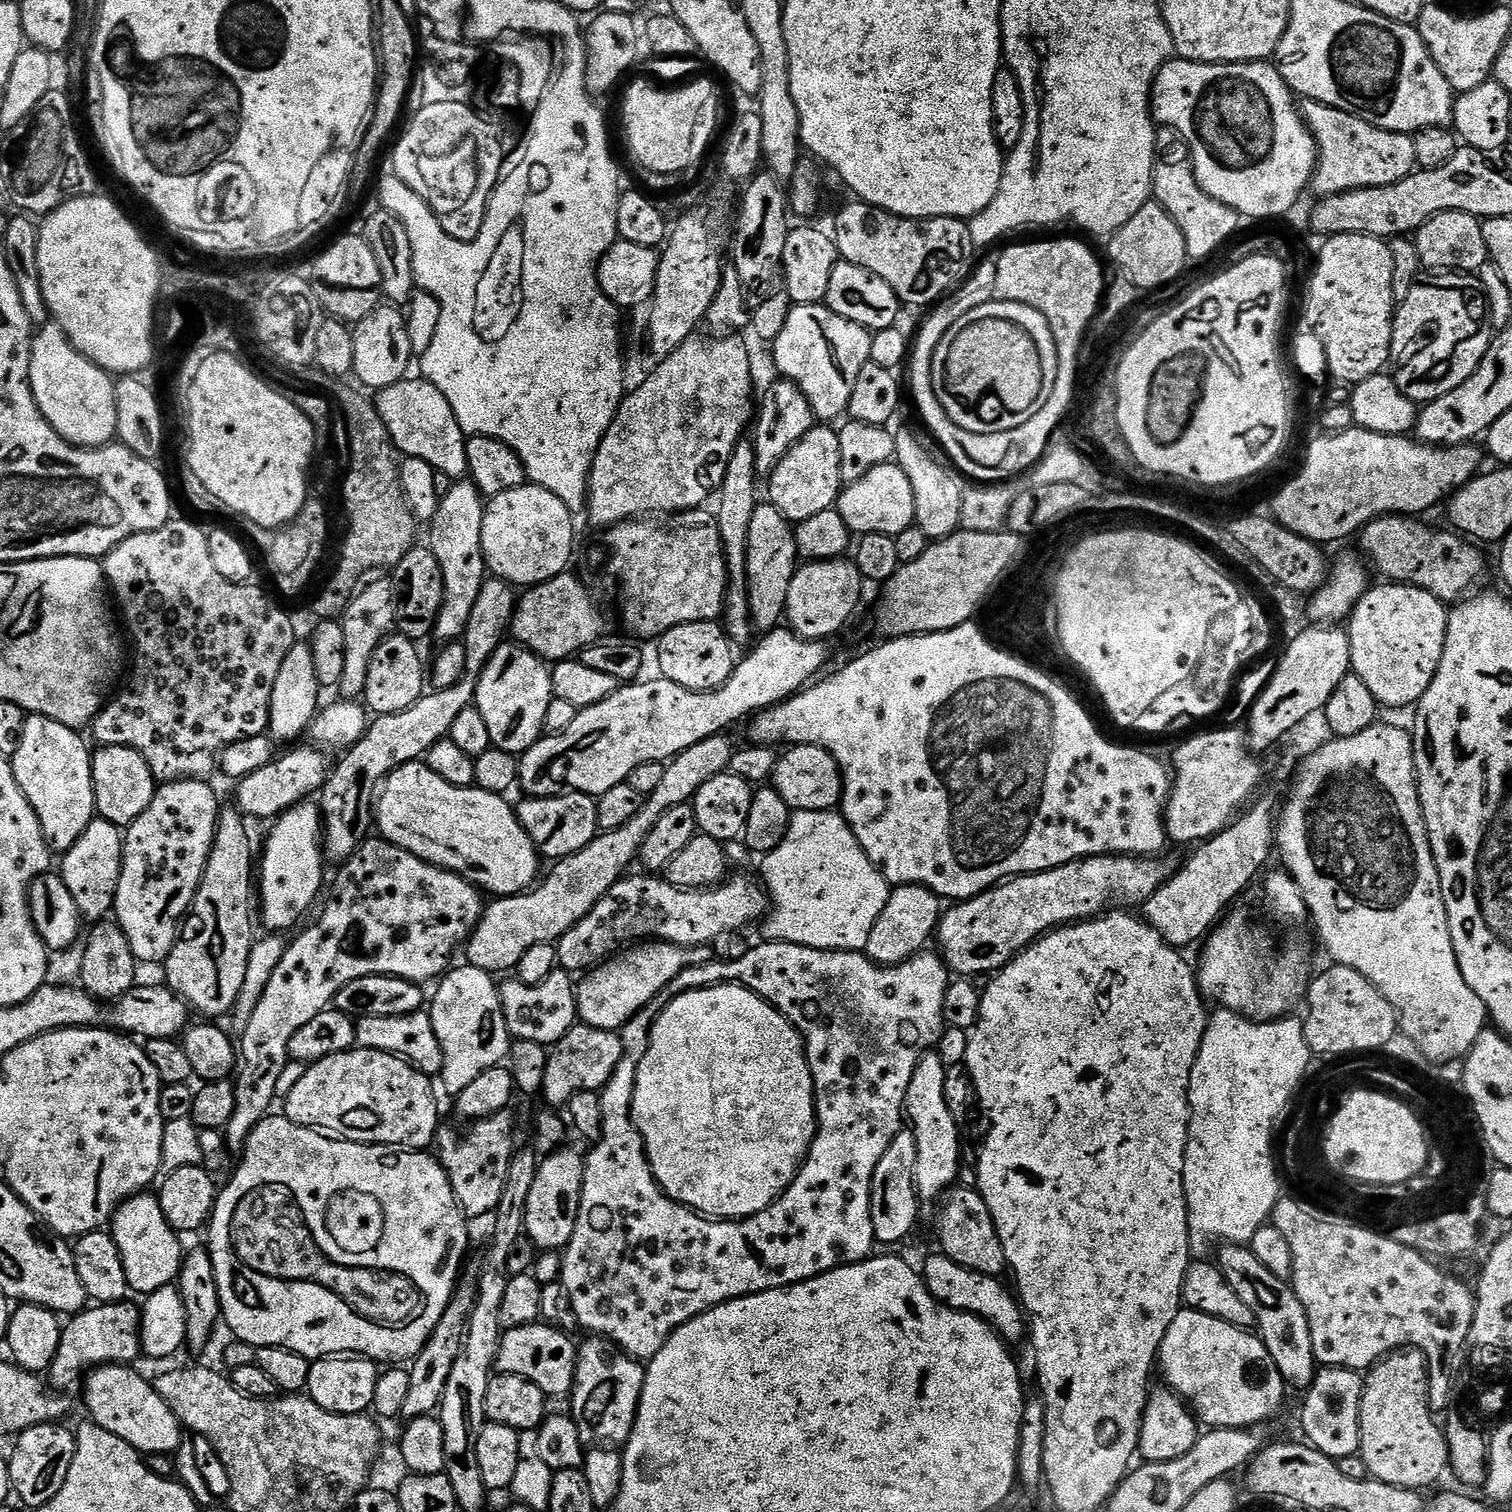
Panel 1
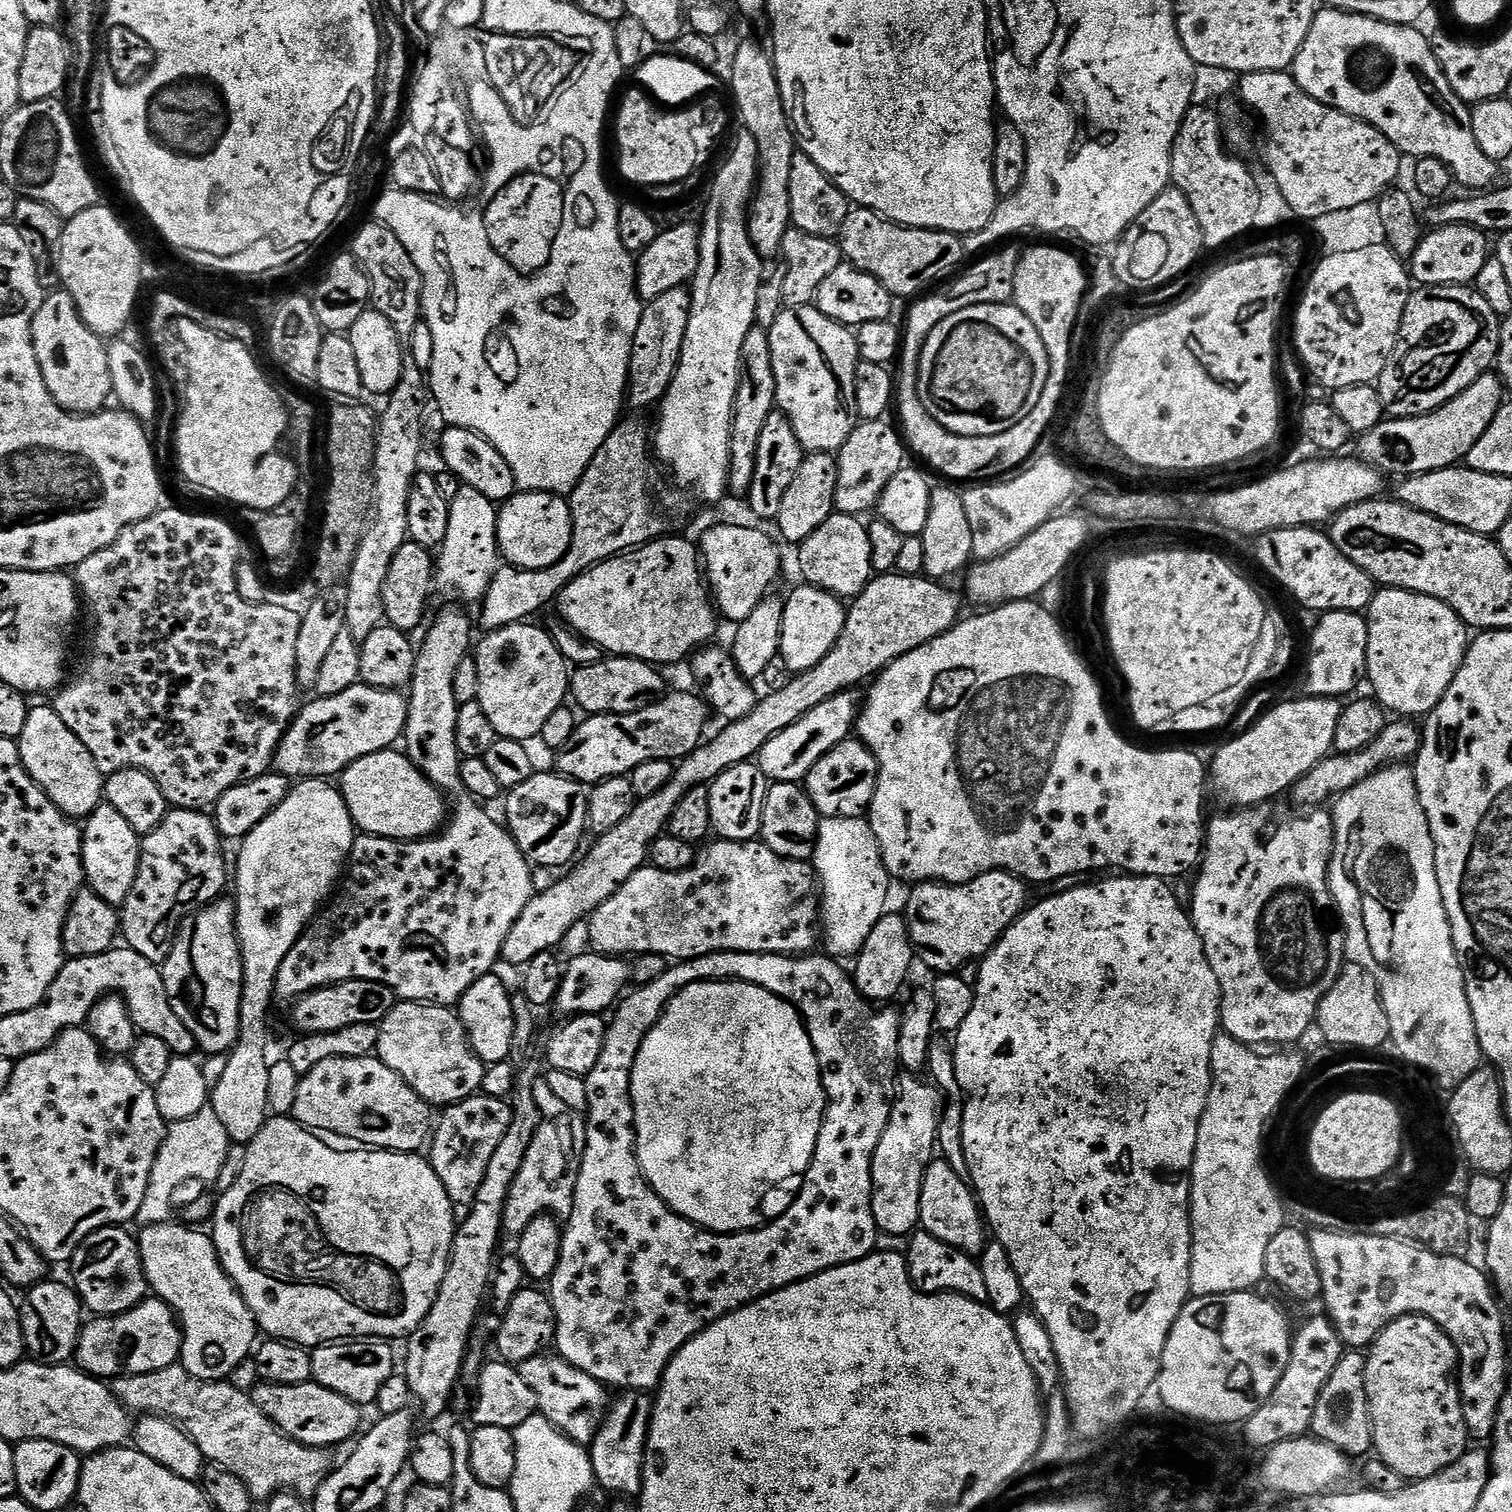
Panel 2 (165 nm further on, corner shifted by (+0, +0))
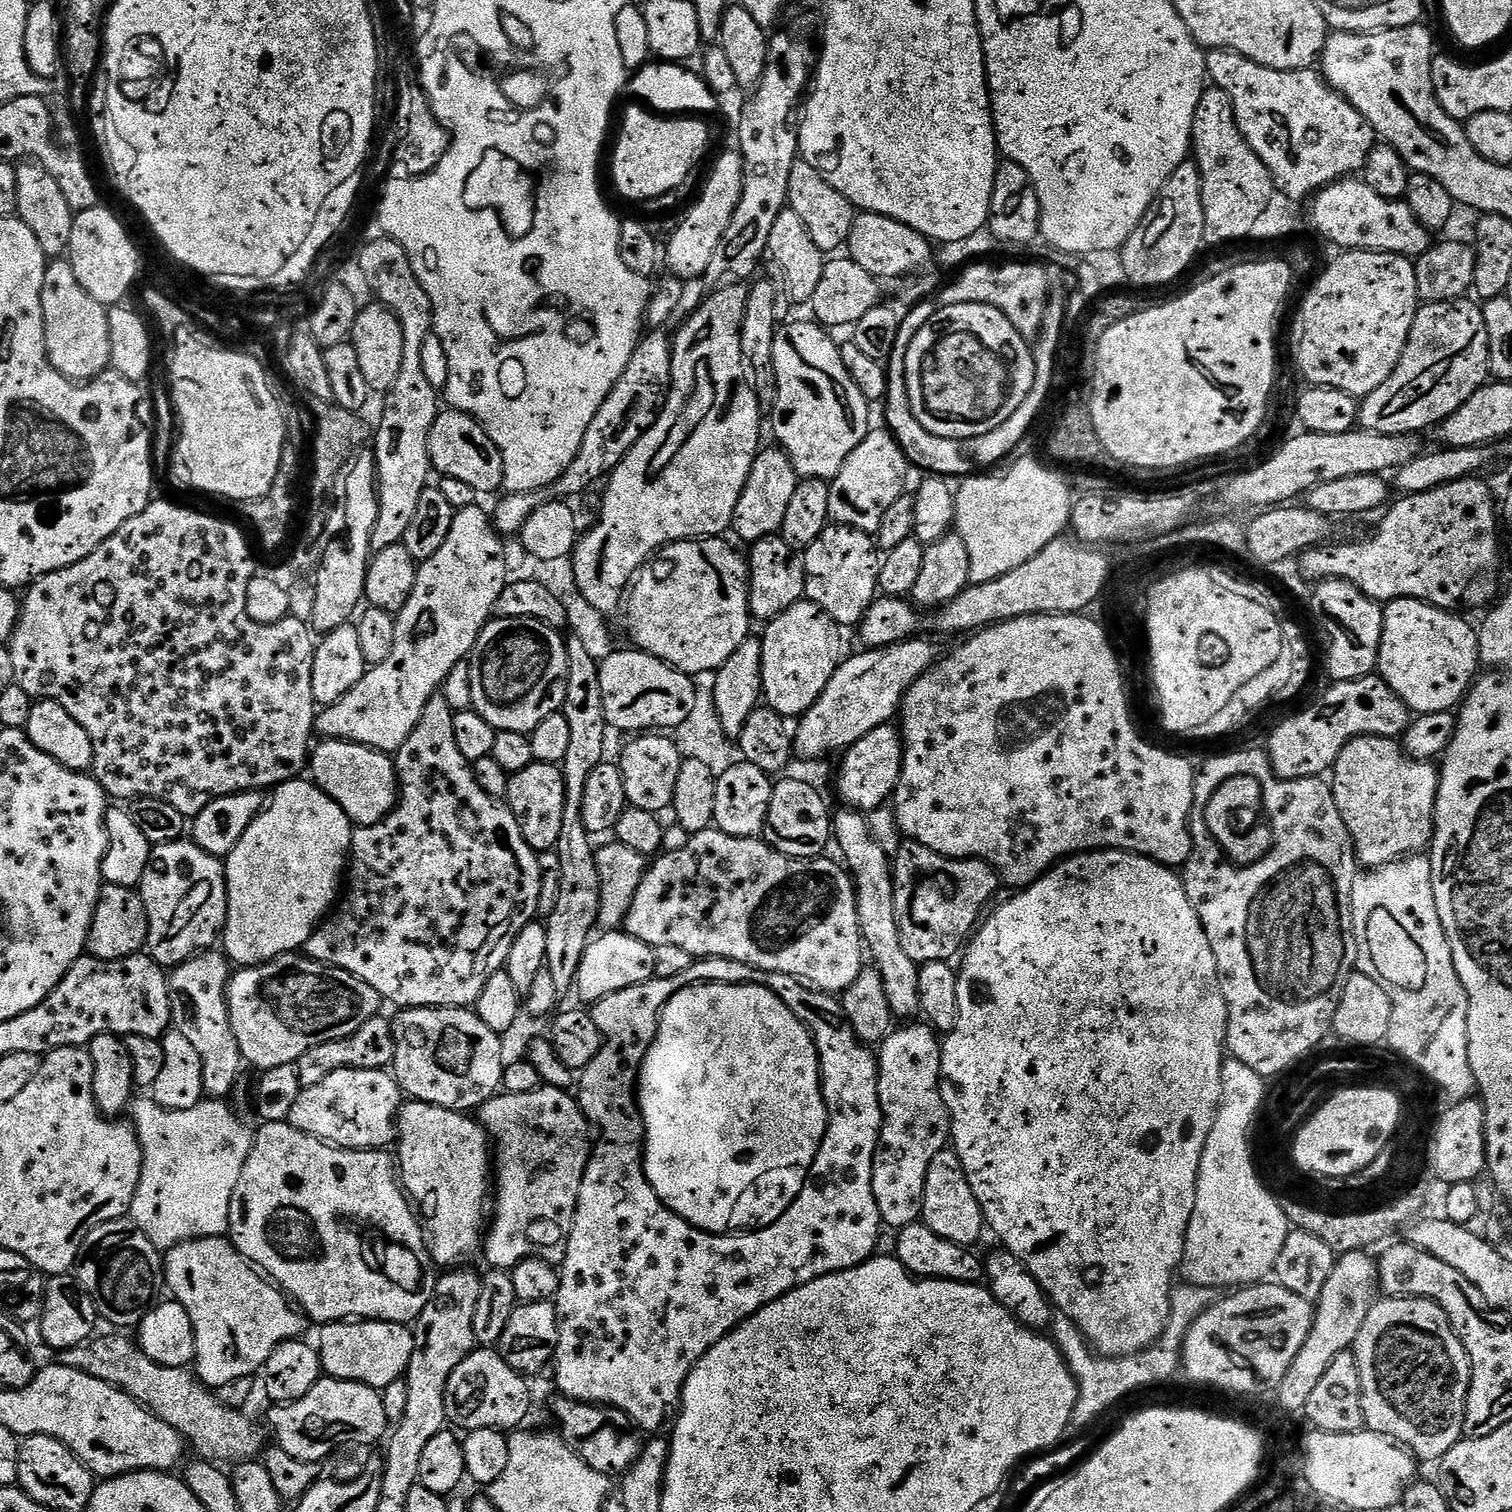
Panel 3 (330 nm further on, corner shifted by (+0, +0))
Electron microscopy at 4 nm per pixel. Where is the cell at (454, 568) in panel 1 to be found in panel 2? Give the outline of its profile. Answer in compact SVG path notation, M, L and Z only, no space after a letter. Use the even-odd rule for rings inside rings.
M444 608L436 617L434 616L431 617L431 620L433 619L432 625L430 625L431 620L427 625L427 628L429 628L428 633L424 636L424 645L421 643L416 650L416 665L414 666L412 683L406 692L408 698L408 717L406 718L406 726L404 727L402 737L402 748L413 766L435 788L439 788L450 801L450 819L445 823L443 828L429 836L426 840L391 840L381 836L357 835L355 842L352 843L352 852L348 856L346 871L343 873L342 883L339 885L338 891L331 897L327 907L304 929L304 933L298 938L298 942L294 942L290 954L286 954L286 958L282 958L282 966L278 970L278 978L276 979L275 995L279 999L281 997L284 1000L288 1000L287 1002L295 1002L300 997L306 995L306 993L312 992L316 988L324 988L327 984L341 984L347 980L369 980L370 982L382 982L386 986L390 986L396 992L397 997L404 1002L430 1004L433 1006L459 1005L462 994L466 994L466 990L470 990L470 986L474 986L474 982L478 982L478 978L489 975L495 969L492 967L495 966L496 960L498 964L498 961L501 959L504 943L514 926L514 922L518 922L522 910L526 910L526 906L532 901L534 895L534 889L532 889L533 865L529 864L528 859L522 854L522 850L518 850L518 846L507 827L499 819L496 821L484 809L487 807L481 801L472 797L466 790L466 786L462 786L462 774L460 773L460 761L462 757L458 750L458 738L456 737L458 710L461 704L454 698L454 673L458 670L458 665L462 662L462 658L466 658L473 651L473 617L471 620L460 608Z

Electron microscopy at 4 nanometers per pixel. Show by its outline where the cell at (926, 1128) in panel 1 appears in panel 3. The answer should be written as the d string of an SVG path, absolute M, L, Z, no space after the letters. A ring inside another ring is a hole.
M840 810L840 813L835 813L834 844L835 847L836 844L840 847L845 860L843 863L854 881L860 937L864 939L864 947L871 963L882 974L886 999L890 1001L893 1017L900 1022L911 1021L921 1015L918 990L920 965L914 962L914 958L910 958L910 954L906 954L902 938L898 938L898 918L894 910L896 882L893 861L884 853L882 846L874 842L867 819L855 810Z

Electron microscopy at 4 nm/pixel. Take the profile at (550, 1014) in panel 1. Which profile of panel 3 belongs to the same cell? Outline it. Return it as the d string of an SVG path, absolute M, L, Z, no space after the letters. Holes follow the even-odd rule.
M608 930L600 935L588 941L586 954L578 966L574 985L575 995L580 995L585 1000L585 1005L588 1006L610 994L618 994L618 990L645 984L647 980L657 975L656 956L658 952L652 945L634 938L623 930Z

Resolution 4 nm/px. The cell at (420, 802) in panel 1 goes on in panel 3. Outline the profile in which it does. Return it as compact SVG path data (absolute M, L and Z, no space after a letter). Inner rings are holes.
M324 738L311 749L310 776L326 795L334 798L338 806L342 806L353 825L377 824L380 820L386 819L396 806L396 766L393 757L387 752L352 744L349 740Z

